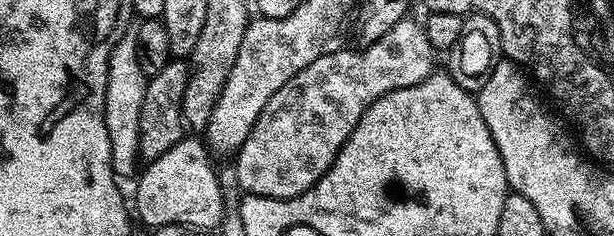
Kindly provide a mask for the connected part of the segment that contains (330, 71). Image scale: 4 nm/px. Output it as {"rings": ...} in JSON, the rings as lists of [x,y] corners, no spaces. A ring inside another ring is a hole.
{"rings":[[[408,17],[397,21],[397,25],[393,25],[385,37],[359,49],[363,51],[340,49],[325,57],[317,57],[313,65],[301,69],[301,73],[285,81],[285,85],[281,85],[281,89],[269,97],[269,105],[261,109],[261,117],[257,117],[249,137],[240,145],[234,160],[240,185],[246,194],[264,195],[270,199],[292,199],[305,193],[335,164],[339,150],[346,145],[353,129],[357,129],[357,121],[361,121],[365,109],[369,109],[373,101],[390,91],[417,85],[433,74],[434,67],[431,66],[437,59],[437,53],[429,45],[429,37],[425,37],[422,22],[414,23],[413,19]]]}

